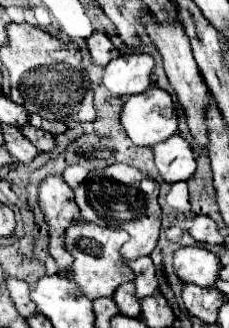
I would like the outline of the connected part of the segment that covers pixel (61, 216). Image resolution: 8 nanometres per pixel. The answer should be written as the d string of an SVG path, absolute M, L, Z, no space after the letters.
M49 175L39 187L39 203L49 225L49 253L57 263L57 273L69 277L73 257L65 251L65 229L81 221L81 213L75 203L73 189L61 179L61 175Z

